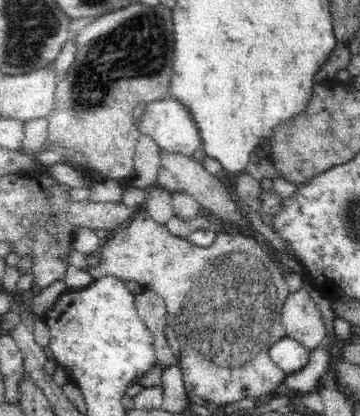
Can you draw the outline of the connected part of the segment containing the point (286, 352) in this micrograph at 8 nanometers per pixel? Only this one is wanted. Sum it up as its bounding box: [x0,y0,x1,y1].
[269,336,308,374]

